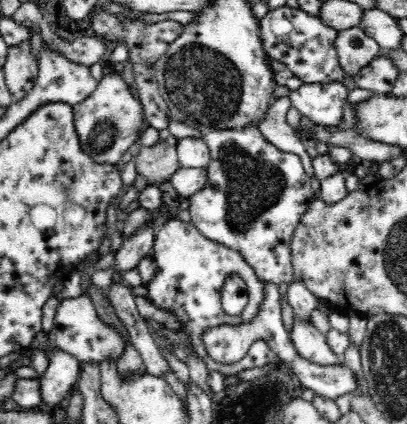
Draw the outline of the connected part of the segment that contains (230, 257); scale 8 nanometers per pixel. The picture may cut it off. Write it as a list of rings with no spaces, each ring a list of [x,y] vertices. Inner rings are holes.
[[[174,218],[155,233],[150,257],[156,263],[156,271],[152,279],[143,284],[146,287],[145,298],[158,309],[167,311],[172,317],[175,317],[187,341],[190,341],[195,353],[202,358],[208,370],[212,369],[225,377],[231,377],[243,369],[263,368],[267,365],[271,367],[279,362],[278,354],[265,341],[254,341],[246,357],[232,365],[222,365],[214,361],[205,353],[202,345],[201,333],[203,331],[224,324],[237,324],[249,320],[253,318],[261,304],[264,282],[258,278],[256,271],[246,264],[240,253],[220,242],[213,242],[204,237],[191,221],[184,222]],[[229,276],[238,276],[247,286],[249,300],[238,315],[224,311],[221,302],[221,287]]]

